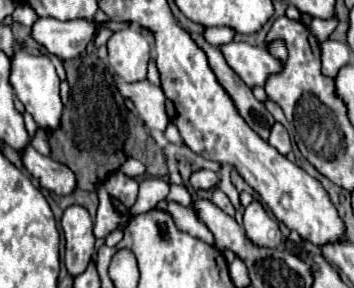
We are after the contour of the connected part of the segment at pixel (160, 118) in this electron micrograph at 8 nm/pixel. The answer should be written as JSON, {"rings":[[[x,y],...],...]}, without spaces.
{"rings":[[[149,80],[133,82],[133,84],[117,84],[123,96],[131,98],[139,110],[141,120],[147,124],[149,130],[161,130],[165,132],[169,118],[165,114],[165,94],[159,86],[151,84]]]}

